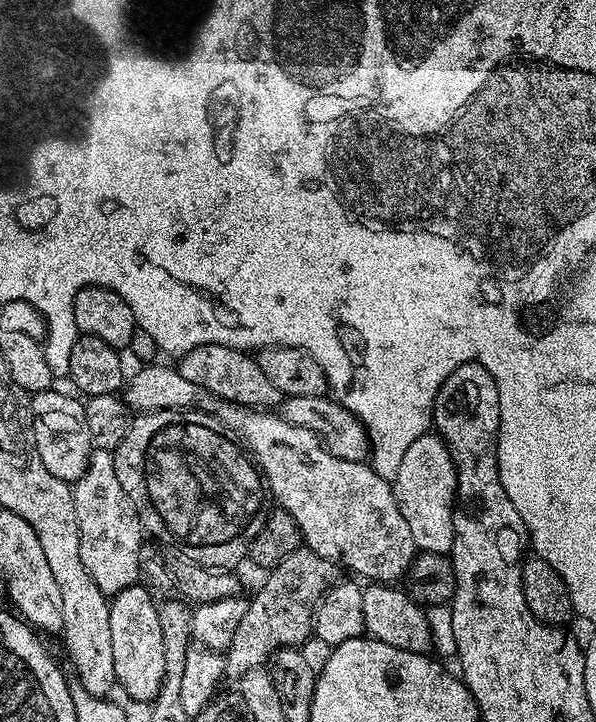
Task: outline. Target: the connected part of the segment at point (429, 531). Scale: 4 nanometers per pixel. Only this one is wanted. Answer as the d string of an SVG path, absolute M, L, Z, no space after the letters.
M426 434L418 438L406 450L402 458L402 466L398 466L398 474L391 481L392 492L396 495L398 510L402 510L402 518L406 518L406 526L410 526L410 538L414 538L420 552L451 553L454 542L454 526L452 514L456 506L456 463L452 461L450 450L444 445L444 439L435 434Z

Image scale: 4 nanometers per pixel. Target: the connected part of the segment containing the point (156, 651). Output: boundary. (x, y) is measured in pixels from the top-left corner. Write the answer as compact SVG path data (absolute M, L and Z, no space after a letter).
M140 582L131 584L130 586L126 586L126 590L122 590L117 596L111 597L108 606L108 609L110 610L110 642L114 649L114 674L116 675L116 683L119 691L121 693L124 691L132 700L147 700L147 702L152 702L159 694L160 687L163 684L163 676L166 674L165 647L163 646L162 627L159 621L158 600L155 600L142 585L143 583Z

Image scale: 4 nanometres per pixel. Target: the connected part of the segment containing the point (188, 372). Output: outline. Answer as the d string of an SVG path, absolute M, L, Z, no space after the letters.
M200 344L179 357L178 367L182 378L194 382L201 393L208 394L208 391L212 391L213 397L228 400L231 404L243 404L257 410L272 410L281 403L281 393L266 378L257 357L239 348L221 344Z

